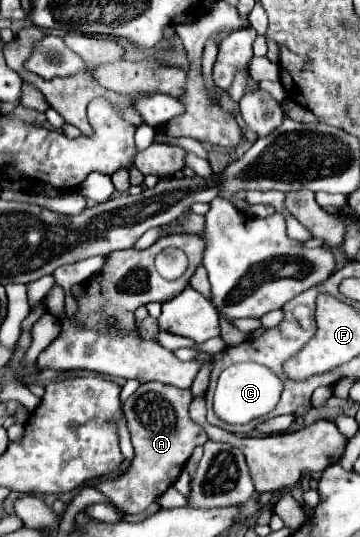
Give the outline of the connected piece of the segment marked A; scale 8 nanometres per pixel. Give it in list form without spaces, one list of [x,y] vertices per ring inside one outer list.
[[[160,382],[142,384],[126,400],[124,414],[132,436],[134,458],[124,474],[116,478],[103,478],[96,484],[96,490],[102,492],[112,504],[116,504],[126,514],[144,512],[152,500],[156,500],[164,490],[168,490],[178,480],[192,450],[208,440],[206,432],[188,416],[190,402],[190,390],[178,390],[174,386],[166,386]]]

